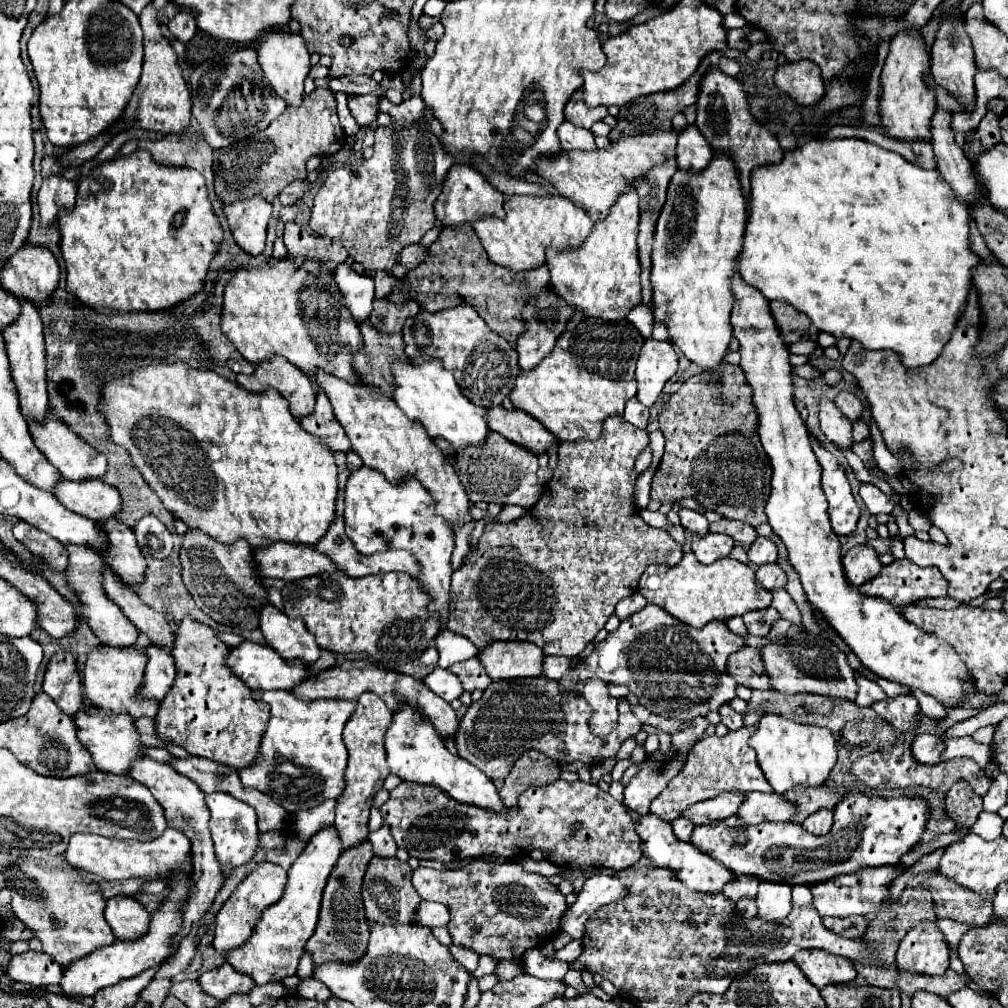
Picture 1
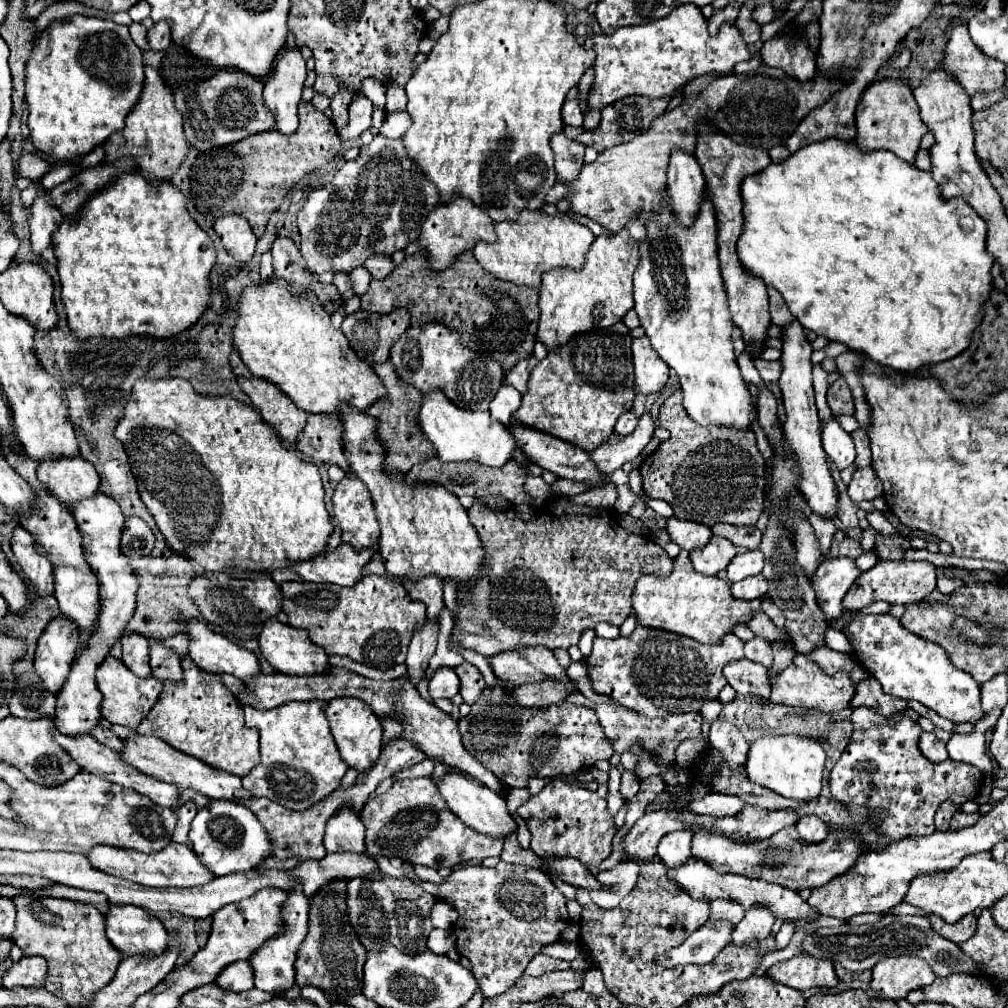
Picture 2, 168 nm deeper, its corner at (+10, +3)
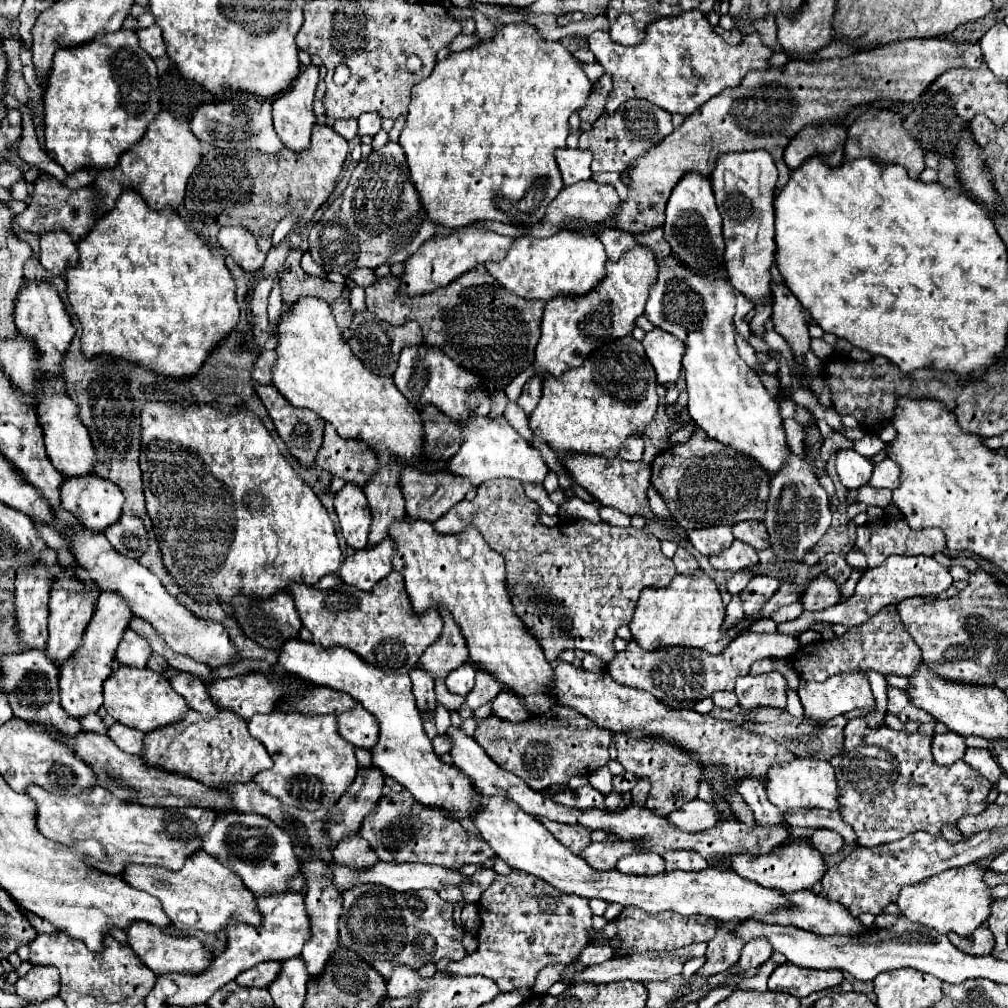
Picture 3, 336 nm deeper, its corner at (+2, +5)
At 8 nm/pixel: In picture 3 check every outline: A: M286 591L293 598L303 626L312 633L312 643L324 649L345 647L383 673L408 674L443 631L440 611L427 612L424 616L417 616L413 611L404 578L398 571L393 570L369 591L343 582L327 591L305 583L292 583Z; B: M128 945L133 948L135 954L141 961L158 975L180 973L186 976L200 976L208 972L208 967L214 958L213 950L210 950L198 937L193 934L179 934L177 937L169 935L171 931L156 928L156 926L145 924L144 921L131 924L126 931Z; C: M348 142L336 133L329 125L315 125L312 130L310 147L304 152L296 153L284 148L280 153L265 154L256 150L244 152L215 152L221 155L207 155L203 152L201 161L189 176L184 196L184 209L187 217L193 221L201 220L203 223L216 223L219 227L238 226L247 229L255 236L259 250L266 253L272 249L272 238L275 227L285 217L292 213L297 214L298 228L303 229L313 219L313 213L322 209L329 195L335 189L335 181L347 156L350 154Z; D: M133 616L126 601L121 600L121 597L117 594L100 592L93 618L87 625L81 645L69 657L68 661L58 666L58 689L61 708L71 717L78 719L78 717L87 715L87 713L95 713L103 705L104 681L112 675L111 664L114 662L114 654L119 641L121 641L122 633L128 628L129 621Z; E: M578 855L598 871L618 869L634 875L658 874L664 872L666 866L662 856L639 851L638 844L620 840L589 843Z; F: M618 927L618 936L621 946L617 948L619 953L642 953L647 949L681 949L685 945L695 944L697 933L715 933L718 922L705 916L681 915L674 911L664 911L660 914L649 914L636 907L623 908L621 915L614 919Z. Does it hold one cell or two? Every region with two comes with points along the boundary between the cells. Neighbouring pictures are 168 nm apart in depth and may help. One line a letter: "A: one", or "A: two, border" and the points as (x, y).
A: one
B: one
C: one
D: one
E: two, border (639, 851), (624, 854), (616, 862), (616, 868)
F: one

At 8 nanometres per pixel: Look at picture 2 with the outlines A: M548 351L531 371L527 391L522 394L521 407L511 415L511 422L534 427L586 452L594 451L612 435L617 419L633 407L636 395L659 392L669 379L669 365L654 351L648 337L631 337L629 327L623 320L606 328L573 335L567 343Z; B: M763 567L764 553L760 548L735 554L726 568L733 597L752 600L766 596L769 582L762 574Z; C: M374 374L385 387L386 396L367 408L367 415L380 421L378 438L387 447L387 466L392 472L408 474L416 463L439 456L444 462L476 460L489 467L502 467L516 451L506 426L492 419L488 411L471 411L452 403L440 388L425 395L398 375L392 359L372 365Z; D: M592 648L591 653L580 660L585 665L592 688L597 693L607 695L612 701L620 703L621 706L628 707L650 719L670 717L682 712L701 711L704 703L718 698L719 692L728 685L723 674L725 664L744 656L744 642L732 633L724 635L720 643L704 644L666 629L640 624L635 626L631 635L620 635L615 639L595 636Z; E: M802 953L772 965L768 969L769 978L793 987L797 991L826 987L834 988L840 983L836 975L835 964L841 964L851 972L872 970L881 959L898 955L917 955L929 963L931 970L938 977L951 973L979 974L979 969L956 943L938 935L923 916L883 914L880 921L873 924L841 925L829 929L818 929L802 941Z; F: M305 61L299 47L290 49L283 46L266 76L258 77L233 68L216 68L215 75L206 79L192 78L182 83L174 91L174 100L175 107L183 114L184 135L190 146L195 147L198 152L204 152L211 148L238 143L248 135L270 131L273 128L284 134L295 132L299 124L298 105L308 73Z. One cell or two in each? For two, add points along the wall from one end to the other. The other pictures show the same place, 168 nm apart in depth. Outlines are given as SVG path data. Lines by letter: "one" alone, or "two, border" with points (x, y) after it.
A: two, border (634, 338), (631, 341), (631, 359), (633, 391), (636, 394)
B: two, border (761, 573), (744, 576), (732, 583)
C: two, border (423, 395), (417, 408), (416, 424), (420, 432), (431, 443), (437, 455)
D: one
E: two, border (802, 952), (804, 951), (816, 958), (829, 958), (835, 963)
F: two, border (261, 77), (262, 99), (273, 115), (275, 127)

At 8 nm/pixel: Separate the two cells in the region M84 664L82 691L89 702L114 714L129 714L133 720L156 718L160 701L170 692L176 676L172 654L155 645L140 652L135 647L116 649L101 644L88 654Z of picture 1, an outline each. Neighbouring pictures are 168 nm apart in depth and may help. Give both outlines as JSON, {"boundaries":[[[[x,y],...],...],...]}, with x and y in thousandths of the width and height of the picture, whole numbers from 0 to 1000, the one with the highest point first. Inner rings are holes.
{"boundaries":[[[[99,640],[87,649],[80,668],[81,686],[92,700],[110,705],[110,707],[125,707],[136,714],[138,712],[155,712],[159,695],[141,691],[139,685],[143,679],[144,663],[146,662],[145,649],[134,642],[115,644]]],[[[154,640],[146,641],[143,648],[147,656],[139,689],[155,695],[162,695],[166,687],[169,687],[175,671],[172,651]]]]}

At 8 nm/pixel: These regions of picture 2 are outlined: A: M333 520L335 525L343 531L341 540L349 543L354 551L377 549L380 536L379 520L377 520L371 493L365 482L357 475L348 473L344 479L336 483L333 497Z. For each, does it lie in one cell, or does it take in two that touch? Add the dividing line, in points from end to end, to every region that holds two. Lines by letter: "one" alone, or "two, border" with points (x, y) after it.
A: one

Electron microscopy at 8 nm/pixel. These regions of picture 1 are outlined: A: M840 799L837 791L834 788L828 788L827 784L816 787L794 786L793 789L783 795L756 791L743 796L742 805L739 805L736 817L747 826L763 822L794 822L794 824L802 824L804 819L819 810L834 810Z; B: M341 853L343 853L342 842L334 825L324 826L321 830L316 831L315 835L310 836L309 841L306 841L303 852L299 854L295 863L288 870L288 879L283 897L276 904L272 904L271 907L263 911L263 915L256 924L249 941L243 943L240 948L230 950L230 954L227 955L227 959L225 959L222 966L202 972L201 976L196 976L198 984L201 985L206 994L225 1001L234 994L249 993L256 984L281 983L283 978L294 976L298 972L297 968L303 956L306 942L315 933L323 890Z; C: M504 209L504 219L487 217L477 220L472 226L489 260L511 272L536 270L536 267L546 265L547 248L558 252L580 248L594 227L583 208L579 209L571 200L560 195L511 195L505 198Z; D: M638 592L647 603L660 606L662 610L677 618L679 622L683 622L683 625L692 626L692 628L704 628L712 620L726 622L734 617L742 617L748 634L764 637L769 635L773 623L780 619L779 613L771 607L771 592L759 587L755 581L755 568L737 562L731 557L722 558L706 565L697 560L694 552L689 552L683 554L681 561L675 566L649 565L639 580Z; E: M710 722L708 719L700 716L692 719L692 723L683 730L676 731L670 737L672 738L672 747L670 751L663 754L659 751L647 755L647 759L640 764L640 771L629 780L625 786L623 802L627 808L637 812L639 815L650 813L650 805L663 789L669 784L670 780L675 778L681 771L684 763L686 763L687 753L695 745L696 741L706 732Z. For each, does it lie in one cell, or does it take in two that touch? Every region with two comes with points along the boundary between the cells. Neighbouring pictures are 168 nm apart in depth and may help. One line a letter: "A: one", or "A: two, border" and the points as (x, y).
A: two, border (782, 795), (785, 800), (794, 806), (794, 813), (790, 821)
B: two, border (225, 961), (240, 973), (248, 975), (256, 983)
C: one
D: two, border (770, 607), (751, 610), (741, 616)
E: one

